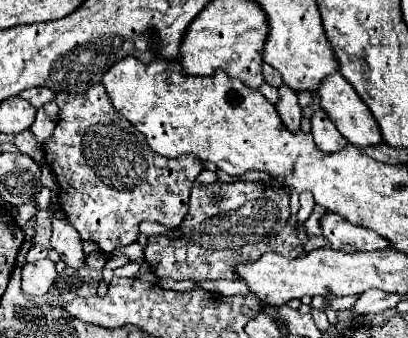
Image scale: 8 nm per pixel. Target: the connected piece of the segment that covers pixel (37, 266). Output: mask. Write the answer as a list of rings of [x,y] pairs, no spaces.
[[[41,259],[35,263],[23,265],[23,293],[27,295],[45,295],[57,277],[55,263]]]

